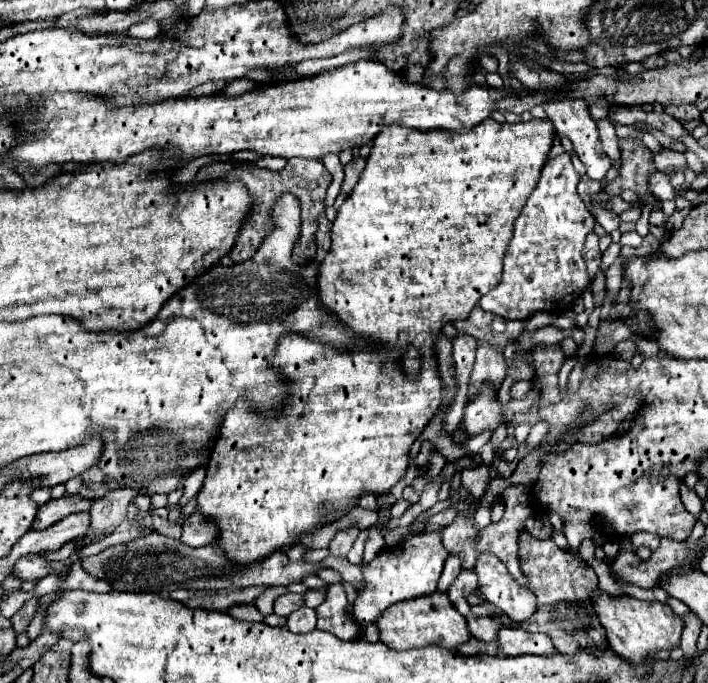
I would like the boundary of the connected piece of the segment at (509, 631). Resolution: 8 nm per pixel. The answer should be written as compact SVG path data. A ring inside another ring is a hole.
M503 626L501 632L501 650L507 656L521 656L521 654L537 654L537 656L551 656L555 654L555 646L547 634L531 634L519 628Z

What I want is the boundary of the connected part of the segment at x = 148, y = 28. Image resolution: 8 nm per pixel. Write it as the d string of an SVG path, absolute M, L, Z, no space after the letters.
M143 20L143 22L133 24L127 32L129 32L129 36L133 36L133 38L151 40L151 38L157 38L161 30L159 30L159 22L155 22L155 20Z

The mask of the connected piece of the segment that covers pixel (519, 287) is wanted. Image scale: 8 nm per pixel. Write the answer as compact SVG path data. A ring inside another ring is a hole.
M569 152L545 164L537 188L515 220L513 238L505 252L503 278L497 288L479 300L485 312L515 320L541 310L559 312L581 296L589 284L589 274L581 258L581 240L593 230L595 220L577 194L577 182L579 174L571 164Z

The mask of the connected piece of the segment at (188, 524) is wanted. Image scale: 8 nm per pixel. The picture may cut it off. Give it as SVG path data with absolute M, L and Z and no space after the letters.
M195 512L183 522L181 542L191 548L207 546L213 542L213 528L209 528L209 524L205 524L205 520L201 520L201 516L197 516Z

